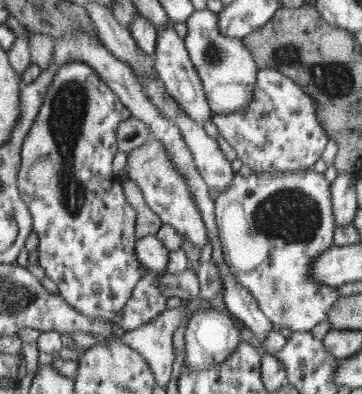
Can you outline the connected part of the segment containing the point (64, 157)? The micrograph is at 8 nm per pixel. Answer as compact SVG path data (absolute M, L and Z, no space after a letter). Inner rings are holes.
M82 61L64 62L45 94L30 133L22 142L23 170L18 170L18 190L33 213L34 232L39 240L37 263L56 283L61 297L90 317L114 318L129 302L142 277L135 254L134 228L138 214L124 195L123 182L116 179L112 170L116 128L132 116L121 98L92 67Z

